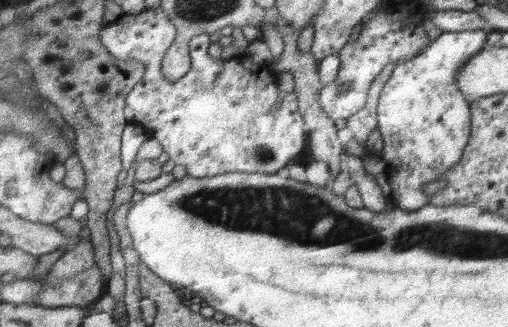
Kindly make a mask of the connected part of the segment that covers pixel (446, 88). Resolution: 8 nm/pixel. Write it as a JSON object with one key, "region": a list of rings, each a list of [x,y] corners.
{"region":[[[466,30],[466,32],[454,32],[454,34],[442,34],[438,40],[434,40],[424,54],[416,56],[414,60],[408,60],[400,64],[394,70],[394,76],[384,86],[382,98],[380,98],[380,132],[384,136],[384,150],[378,158],[372,158],[364,164],[364,168],[370,170],[378,178],[378,184],[386,190],[386,198],[390,198],[398,208],[404,208],[408,212],[422,210],[432,202],[432,198],[426,194],[424,186],[428,182],[436,182],[440,174],[446,174],[450,168],[454,168],[458,162],[462,162],[466,148],[470,144],[472,136],[472,102],[458,86],[458,74],[470,62],[480,50],[486,48],[488,30]]]}

